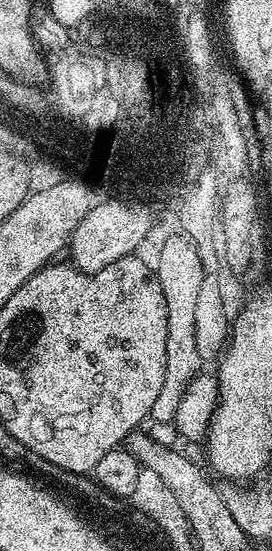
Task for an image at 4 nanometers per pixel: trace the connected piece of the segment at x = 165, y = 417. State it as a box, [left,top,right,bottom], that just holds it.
[150,238,206,423]

